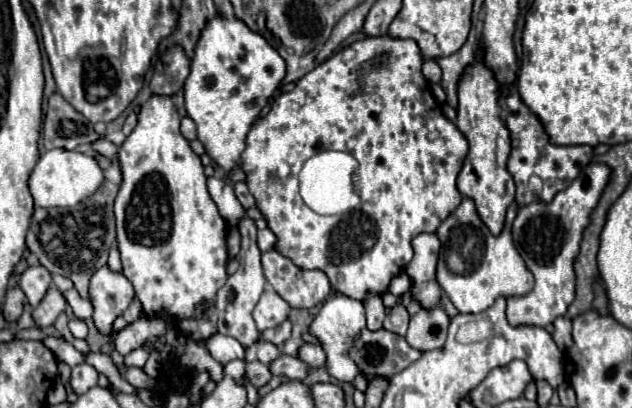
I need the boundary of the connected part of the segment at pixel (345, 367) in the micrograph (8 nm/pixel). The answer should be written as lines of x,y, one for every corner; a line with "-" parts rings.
347,295
341,297
329,297
315,321
311,323
311,333
321,341
325,353
327,353
327,371
341,383
353,383
355,375
359,375
357,365
349,357
349,349
353,339
359,335
359,331
365,327
365,309
363,303
357,299
349,299

